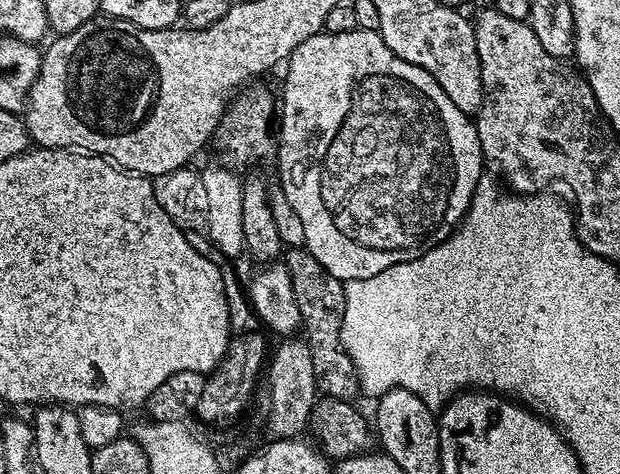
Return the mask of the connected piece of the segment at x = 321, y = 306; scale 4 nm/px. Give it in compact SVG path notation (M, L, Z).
M291 249L286 255L285 266L289 281L293 281L293 297L297 297L297 309L301 309L301 331L312 353L318 394L329 399L354 400L354 395L358 396L361 391L359 378L341 341L341 325L345 313L344 280L333 277L333 273L329 273L329 269L325 269L325 265L321 265L321 261L317 261L317 257L313 257L306 249Z

